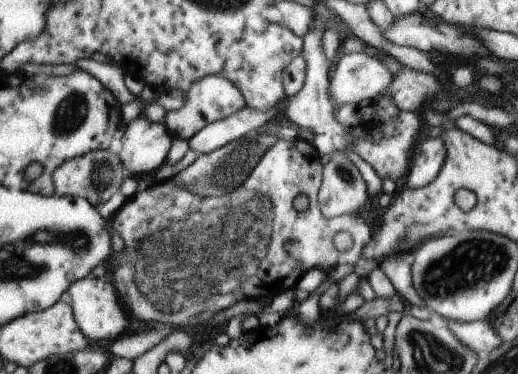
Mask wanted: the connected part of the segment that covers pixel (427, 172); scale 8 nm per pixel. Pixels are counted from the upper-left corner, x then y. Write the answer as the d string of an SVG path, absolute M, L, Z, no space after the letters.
M426 137L422 143L418 143L420 149L414 149L416 153L416 165L412 165L412 173L408 175L409 188L421 188L428 185L442 169L447 149L445 141L440 137Z

